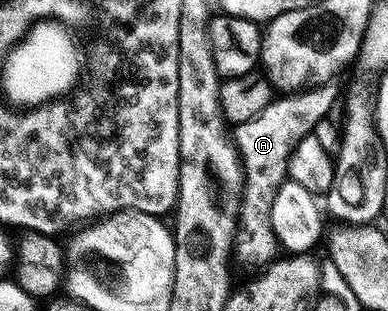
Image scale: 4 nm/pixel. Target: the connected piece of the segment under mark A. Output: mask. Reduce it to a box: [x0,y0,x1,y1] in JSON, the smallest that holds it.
[233,82,341,265]

